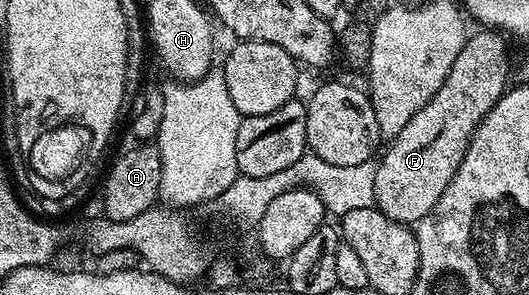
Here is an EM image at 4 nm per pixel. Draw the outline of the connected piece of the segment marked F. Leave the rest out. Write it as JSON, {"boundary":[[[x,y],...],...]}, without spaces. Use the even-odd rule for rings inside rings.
{"boundary":[[[496,29],[478,31],[479,34],[471,33],[467,37],[460,56],[452,64],[452,72],[448,72],[436,96],[404,124],[402,131],[387,145],[390,147],[386,155],[385,150],[381,155],[374,205],[381,214],[396,222],[417,224],[436,208],[436,200],[444,196],[444,188],[448,188],[452,176],[456,176],[456,168],[460,168],[460,160],[464,160],[464,152],[468,152],[470,137],[508,89],[506,77],[512,74],[512,64],[510,68],[507,39]]]}

